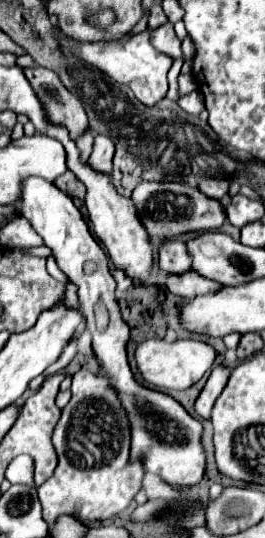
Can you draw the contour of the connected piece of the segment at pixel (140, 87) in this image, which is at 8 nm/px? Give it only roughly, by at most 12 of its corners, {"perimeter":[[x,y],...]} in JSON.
{"perimeter":[[147,30],[125,40],[79,44],[79,54],[109,80],[127,84],[141,104],[167,94],[173,58],[151,46]]}

